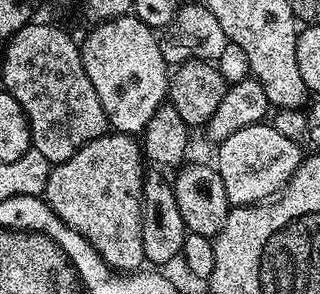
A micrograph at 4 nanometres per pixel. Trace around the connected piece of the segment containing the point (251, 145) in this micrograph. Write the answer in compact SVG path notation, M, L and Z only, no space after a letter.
M270 123L242 127L230 139L215 146L216 164L229 206L258 205L275 198L287 186L302 160L301 146L294 139L286 139Z

